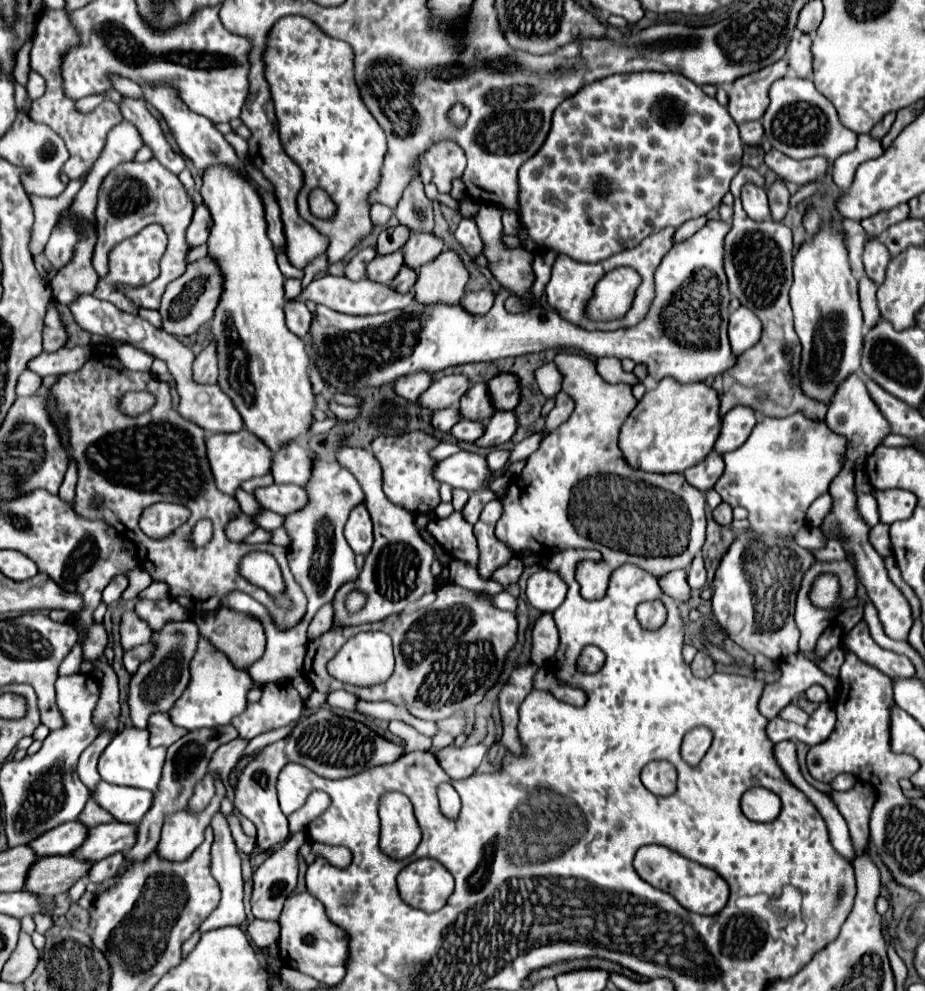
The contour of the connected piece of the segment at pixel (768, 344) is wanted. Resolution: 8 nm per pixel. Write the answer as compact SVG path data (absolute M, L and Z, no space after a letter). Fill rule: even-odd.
M735 198L735 214L733 214L733 228L727 234L727 258L725 258L725 272L729 278L729 290L743 306L755 312L755 316L763 324L761 340L737 356L735 366L727 372L715 376L713 388L719 396L719 416L723 418L735 406L747 406L755 410L759 416L789 416L793 412L805 412L811 418L825 418L827 406L815 398L805 396L799 378L799 362L801 362L801 344L797 332L793 328L793 312L789 306L789 288L793 284L791 262L793 262L793 242L791 230L781 222L755 222L751 220L741 200ZM773 378L781 380L779 394L767 396L767 382Z

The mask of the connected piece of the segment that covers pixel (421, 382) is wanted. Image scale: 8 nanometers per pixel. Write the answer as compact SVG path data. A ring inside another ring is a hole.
M421 372L411 376L401 376L399 380L395 380L393 392L409 402L415 402L419 398L419 392L427 390L429 386L431 386L431 376L427 376L427 372Z

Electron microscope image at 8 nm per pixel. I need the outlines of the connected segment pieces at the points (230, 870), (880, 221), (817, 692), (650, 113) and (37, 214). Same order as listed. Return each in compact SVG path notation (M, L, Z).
M217 812L211 820L211 828L215 832L215 840L211 846L211 874L217 880L219 888L221 888L221 902L219 906L203 920L203 924L199 926L199 932L207 932L207 930L215 930L215 928L223 928L223 926L241 926L245 922L245 910L243 910L243 880L241 880L241 858L237 852L237 846L233 842L229 824L225 820L225 816L221 812Z
M899 204L891 210L883 210L883 212L877 212L869 218L865 218L861 224L865 228L865 232L869 236L879 236L881 232L885 232L891 224L897 224L901 220L905 220L909 216L909 206L907 204Z
M811 686L811 688L805 692L805 696L807 696L807 700L809 700L809 702L817 702L817 704L821 704L821 702L829 700L829 696L827 696L825 688L821 688L821 686Z
M641 72L641 74L619 74L609 76L607 80L597 80L595 84L587 84L587 88L581 88L575 96L567 98L553 116L551 132L539 150L537 156L527 160L523 168L519 170L519 202L521 202L521 220L525 222L529 236L545 244L547 250L557 250L559 254L569 254L571 258L579 262L599 262L607 256L633 248L643 240L643 236L649 236L651 232L657 232L659 228L673 226L679 228L683 222L707 214L711 208L721 204L721 198L725 192L729 192L729 182L741 168L741 156L743 156L743 142L739 138L739 128L731 120L727 108L723 108L715 98L707 96L695 82L685 78L683 74L659 74L659 72Z
M71 180L67 184L67 188L63 190L61 196L57 198L38 198L36 196L29 196L34 210L34 223L31 229L31 240L29 244L32 256L36 256L44 251L51 235L52 229L59 220L61 212L71 204L71 200L75 198L75 194L79 192L83 184L77 180Z

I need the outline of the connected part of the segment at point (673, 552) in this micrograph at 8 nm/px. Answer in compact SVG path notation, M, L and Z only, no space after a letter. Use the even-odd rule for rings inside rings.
M559 352L555 356L555 366L563 374L563 392L575 400L575 410L541 442L539 450L527 458L523 472L511 480L507 496L501 500L505 512L497 522L497 536L509 544L513 554L523 548L529 548L535 554L545 548L601 550L601 562L585 560L575 566L575 580L581 586L581 596L587 600L603 598L611 570L627 562L647 570L653 576L685 568L705 542L705 496L697 488L689 486L683 474L647 474L641 470L631 470L631 466L625 462L617 446L617 438L625 416L637 406L629 384L607 384L597 374L593 360L569 352ZM675 558L683 560L675 564Z

